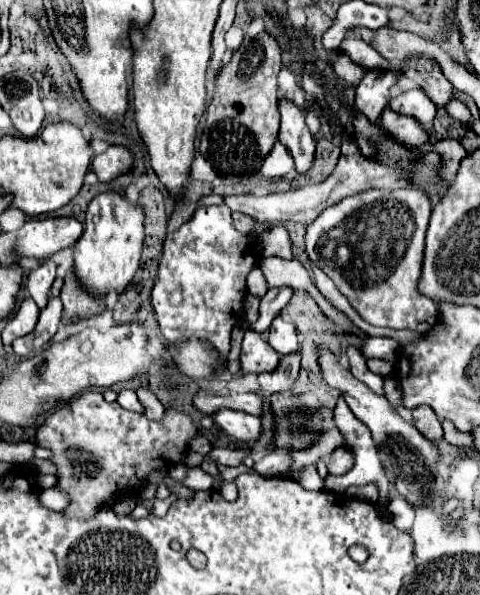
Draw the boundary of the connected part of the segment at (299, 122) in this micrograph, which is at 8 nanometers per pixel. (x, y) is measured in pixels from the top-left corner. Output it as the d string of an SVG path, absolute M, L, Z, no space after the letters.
M286 98L280 100L280 134L278 140L290 150L296 170L308 172L314 164L316 140L312 138L306 120L304 108Z

